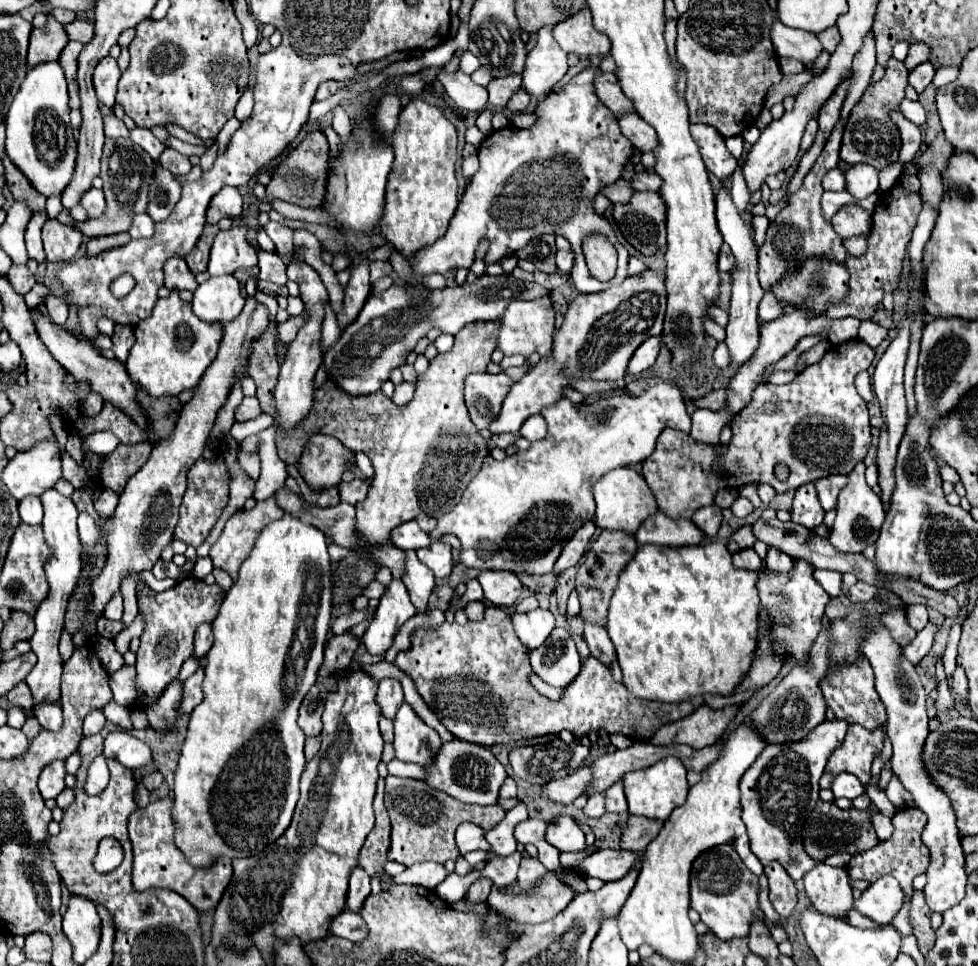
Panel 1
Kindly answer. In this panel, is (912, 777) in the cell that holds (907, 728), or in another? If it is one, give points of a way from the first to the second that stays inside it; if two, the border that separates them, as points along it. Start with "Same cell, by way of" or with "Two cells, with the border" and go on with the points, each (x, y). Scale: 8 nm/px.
Same cell, by way of (911, 753)

